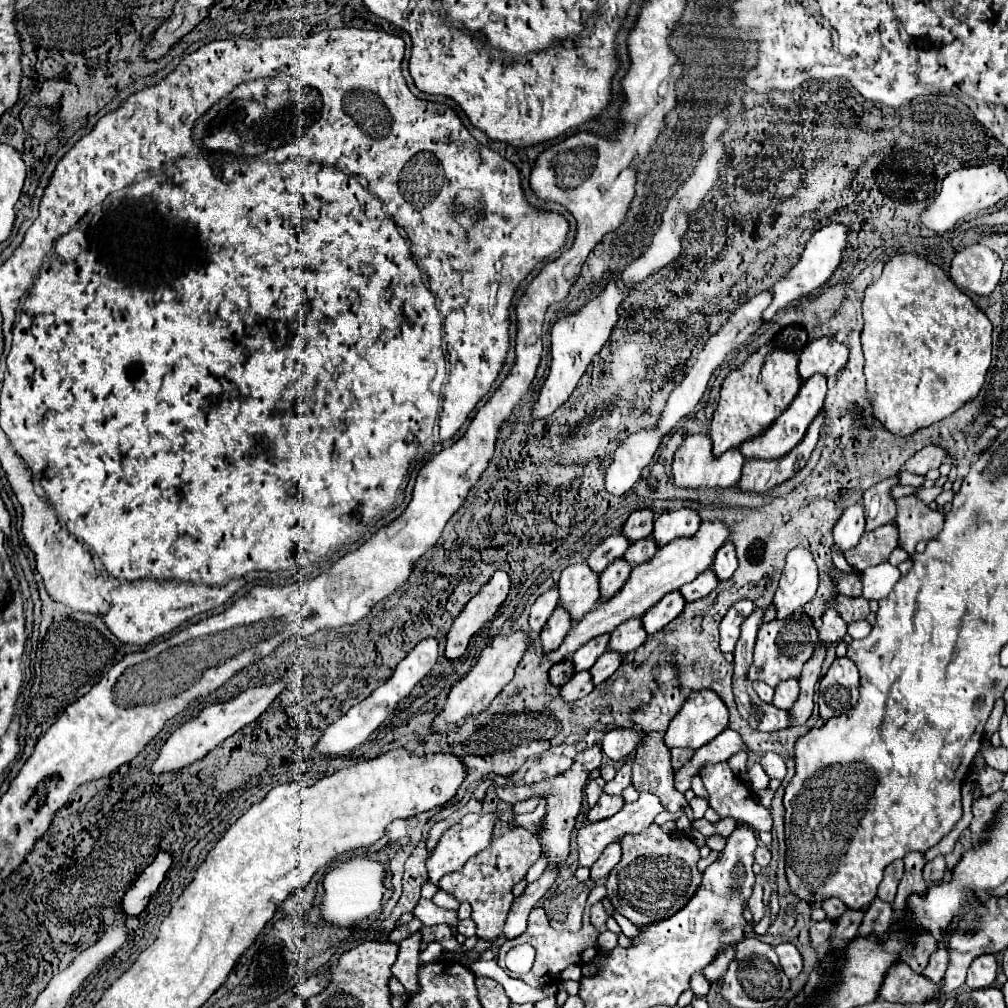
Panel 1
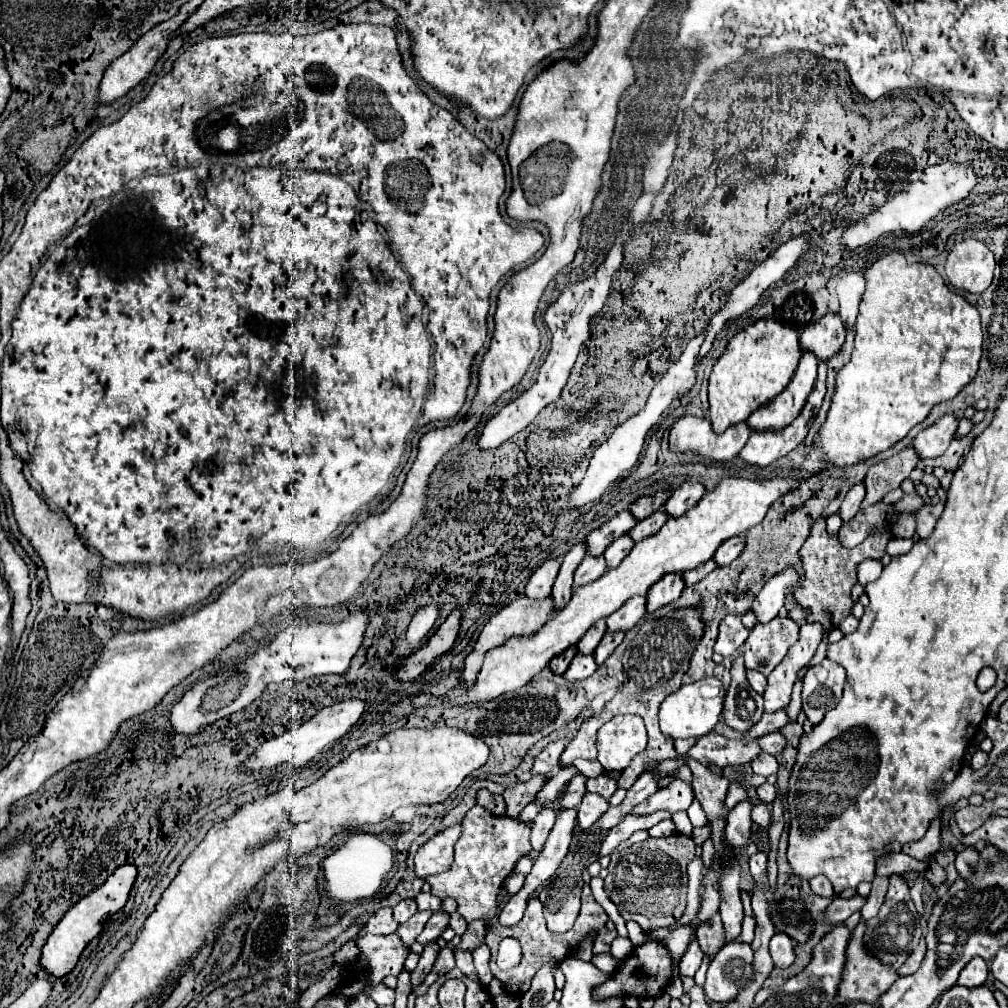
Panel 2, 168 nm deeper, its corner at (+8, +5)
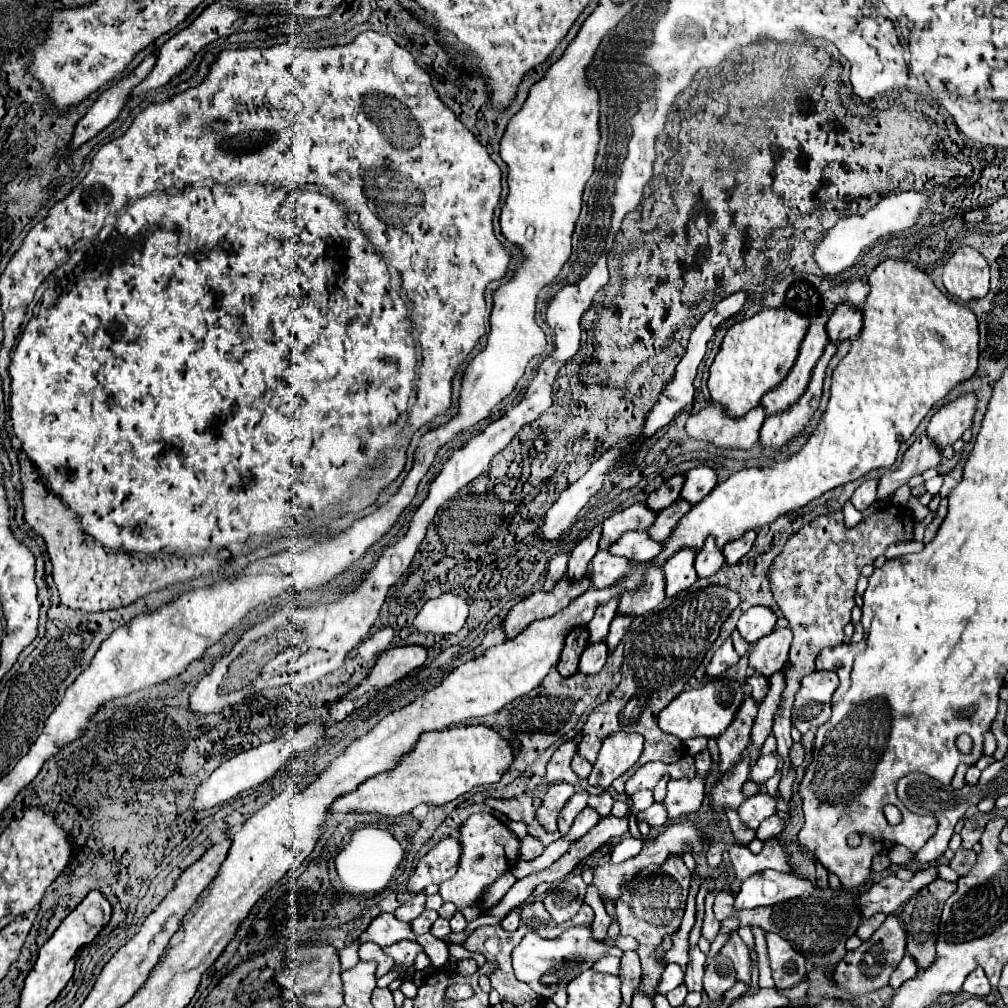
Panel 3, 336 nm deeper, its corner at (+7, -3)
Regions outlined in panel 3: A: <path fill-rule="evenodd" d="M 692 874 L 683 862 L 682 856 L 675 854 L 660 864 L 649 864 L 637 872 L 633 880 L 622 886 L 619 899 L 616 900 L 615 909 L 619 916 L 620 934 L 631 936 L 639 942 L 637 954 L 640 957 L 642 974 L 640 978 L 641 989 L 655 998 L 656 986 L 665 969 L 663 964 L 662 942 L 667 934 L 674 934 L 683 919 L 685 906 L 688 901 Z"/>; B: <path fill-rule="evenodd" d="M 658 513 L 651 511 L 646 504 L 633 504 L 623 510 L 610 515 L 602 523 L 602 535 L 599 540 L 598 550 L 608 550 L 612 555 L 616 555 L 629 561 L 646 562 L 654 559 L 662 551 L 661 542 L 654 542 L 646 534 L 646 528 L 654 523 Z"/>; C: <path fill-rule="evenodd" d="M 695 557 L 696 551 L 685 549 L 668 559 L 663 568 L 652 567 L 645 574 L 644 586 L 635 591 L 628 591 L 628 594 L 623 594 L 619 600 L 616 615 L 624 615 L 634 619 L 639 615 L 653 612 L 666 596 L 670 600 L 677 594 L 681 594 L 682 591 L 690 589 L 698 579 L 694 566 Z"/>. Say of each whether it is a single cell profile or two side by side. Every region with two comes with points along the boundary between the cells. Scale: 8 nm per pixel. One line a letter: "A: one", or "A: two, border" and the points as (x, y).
A: one
B: two, border (645, 530), (629, 530), (625, 532), (608, 550)
C: two, border (662, 568), (664, 593), (666, 595)

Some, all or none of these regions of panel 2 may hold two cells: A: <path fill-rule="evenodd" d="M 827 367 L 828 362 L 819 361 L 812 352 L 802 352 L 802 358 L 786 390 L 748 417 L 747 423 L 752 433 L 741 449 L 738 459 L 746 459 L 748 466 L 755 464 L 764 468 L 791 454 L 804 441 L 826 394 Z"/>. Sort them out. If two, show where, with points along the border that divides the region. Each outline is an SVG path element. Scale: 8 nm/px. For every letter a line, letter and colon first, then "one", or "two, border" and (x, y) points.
A: two, border (819, 361), (816, 368), (815, 382), (798, 414), (781, 429), (752, 430)

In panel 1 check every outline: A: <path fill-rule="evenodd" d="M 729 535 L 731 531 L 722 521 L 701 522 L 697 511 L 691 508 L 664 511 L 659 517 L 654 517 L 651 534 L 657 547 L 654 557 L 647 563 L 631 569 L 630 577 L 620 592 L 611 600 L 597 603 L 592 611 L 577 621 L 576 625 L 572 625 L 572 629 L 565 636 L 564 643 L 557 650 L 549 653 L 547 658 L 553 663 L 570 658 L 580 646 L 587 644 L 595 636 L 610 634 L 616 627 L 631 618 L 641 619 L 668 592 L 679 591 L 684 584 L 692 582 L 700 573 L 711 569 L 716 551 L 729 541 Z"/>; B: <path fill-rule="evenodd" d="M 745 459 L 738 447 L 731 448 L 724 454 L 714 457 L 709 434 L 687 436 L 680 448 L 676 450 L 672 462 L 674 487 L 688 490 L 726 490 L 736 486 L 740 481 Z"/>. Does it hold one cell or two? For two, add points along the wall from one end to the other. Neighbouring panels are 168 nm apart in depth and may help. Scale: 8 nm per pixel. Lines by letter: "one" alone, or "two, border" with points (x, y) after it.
A: two, border (701, 522), (693, 535), (678, 537), (657, 549)
B: one

